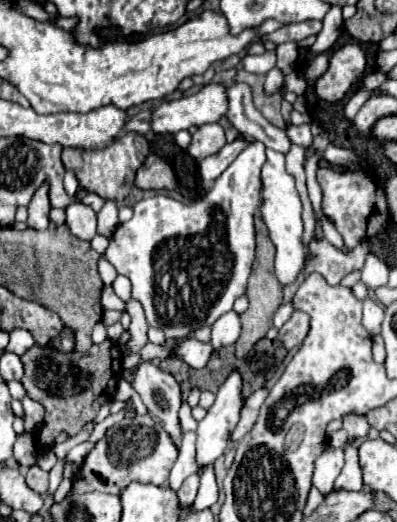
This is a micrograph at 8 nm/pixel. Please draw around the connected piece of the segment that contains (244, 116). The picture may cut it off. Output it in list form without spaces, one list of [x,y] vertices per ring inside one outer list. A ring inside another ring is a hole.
[[[246,83],[230,85],[226,89],[226,97],[228,97],[228,111],[224,117],[230,121],[230,125],[238,133],[246,133],[246,135],[254,137],[256,141],[262,141],[266,147],[270,147],[274,151],[280,151],[284,155],[288,153],[290,141],[288,141],[284,129],[270,125],[260,115],[260,111],[252,103],[252,91]]]

